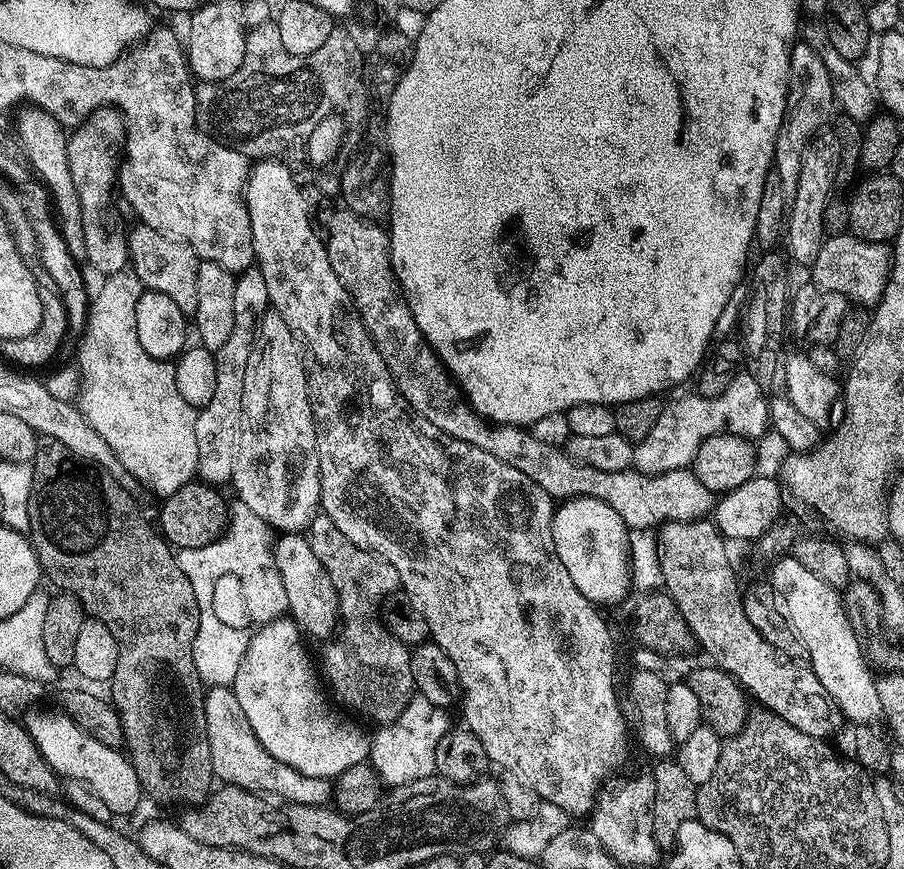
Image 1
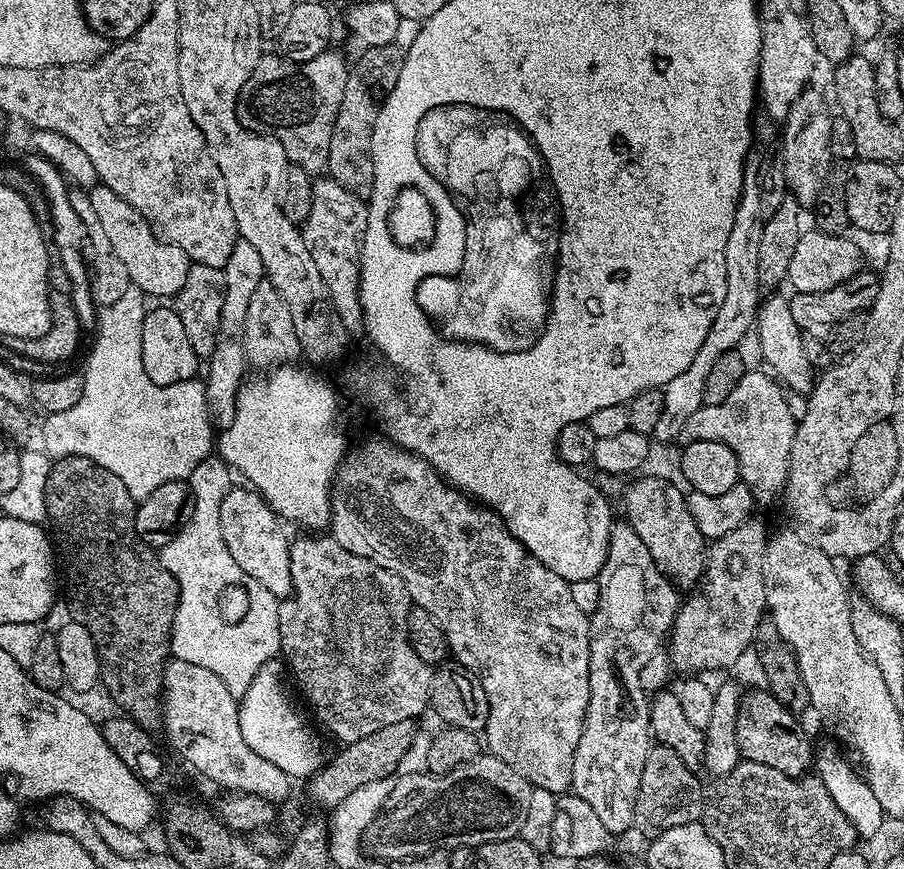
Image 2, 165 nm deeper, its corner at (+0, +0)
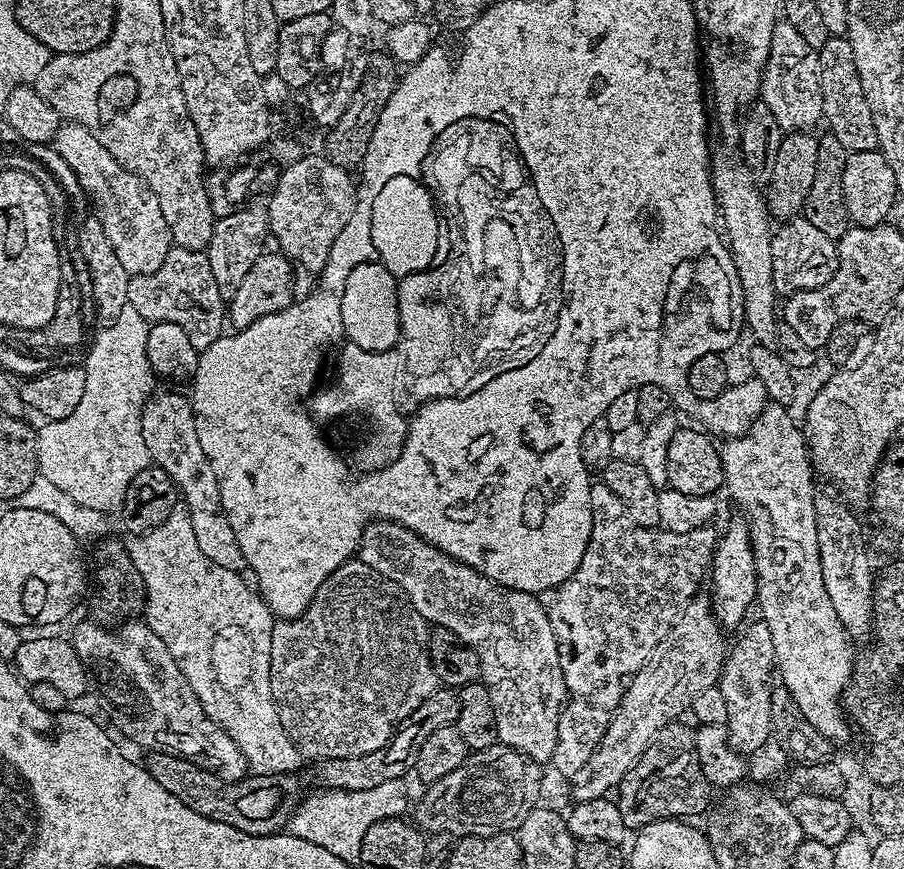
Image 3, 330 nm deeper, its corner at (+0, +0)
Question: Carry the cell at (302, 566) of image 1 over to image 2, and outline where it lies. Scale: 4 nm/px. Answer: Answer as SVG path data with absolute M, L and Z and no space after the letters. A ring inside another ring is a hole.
M232 487L220 503L222 538L226 542L226 550L230 550L234 562L238 562L238 566L242 566L242 570L246 570L250 578L266 586L270 594L278 598L287 598L293 593L288 553L290 536L284 533L285 525L280 517L260 499L260 493L251 487L243 487Z

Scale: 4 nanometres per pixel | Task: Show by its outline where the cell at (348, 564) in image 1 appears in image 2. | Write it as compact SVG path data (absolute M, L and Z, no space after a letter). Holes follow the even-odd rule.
M302 534L298 540L291 541L288 553L290 554L290 574L292 575L292 595L280 600L280 609L278 610L278 634L280 635L279 655L284 656L286 663L292 667L292 676L296 679L296 684L300 687L302 695L308 699L308 704L312 707L312 712L328 727L328 732L332 736L340 739L341 745L353 744L358 742L358 738L366 738L366 734L374 734L374 730L382 730L382 726L394 726L394 722L406 722L407 720L416 720L423 714L424 708L429 707L430 682L432 681L433 665L422 662L418 654L408 641L408 611L414 607L408 598L408 591L398 578L390 570L378 566L373 560L368 560L365 556L350 554L338 542L333 540L328 534Z

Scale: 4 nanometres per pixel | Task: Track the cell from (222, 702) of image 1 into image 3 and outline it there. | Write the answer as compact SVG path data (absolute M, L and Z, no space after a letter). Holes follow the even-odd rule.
M140 618L119 626L91 623L78 625L70 639L112 711L111 727L136 744L156 743L152 745L185 756L223 780L245 779L249 767L242 750L204 713L198 694L186 682L186 674L178 670L178 662L170 658L170 650L148 623Z

